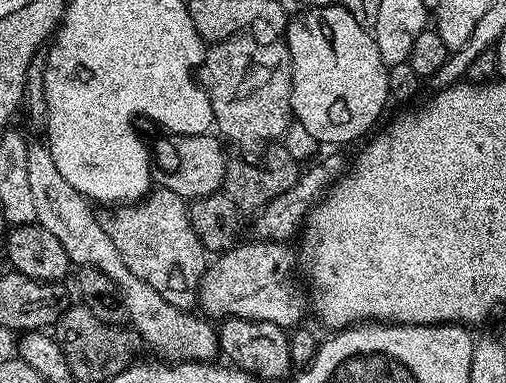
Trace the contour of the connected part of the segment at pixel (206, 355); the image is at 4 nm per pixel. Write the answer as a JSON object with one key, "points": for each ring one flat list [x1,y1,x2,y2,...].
{"points":[[28,144,27,171,29,188,33,191,33,207,37,224,45,227,45,231,50,231,59,240,61,247,65,247,65,255,69,255,69,259,76,266,92,265,97,271,105,271,105,275,109,275,109,279,113,279,113,283,117,283,119,300,123,303,130,324,142,340,144,337,159,352,160,358,171,363,176,361,211,363,220,356,219,335,216,326,210,320,204,319,202,316,194,317,196,315,194,312,184,311,165,303,165,299,161,299,161,295,157,295,157,291,153,291,153,287,149,287,149,283,137,279,137,275,133,275,133,271,129,271,129,267,125,267,125,263,119,258,117,247,113,247,113,239,109,239,109,235,105,235,105,231,99,226,96,210,91,210,94,209,92,202,88,201,86,197,82,197,73,187,69,187,69,183,65,183,65,175,61,175,61,171,57,171,51,158,51,150,47,148,46,144]]}

